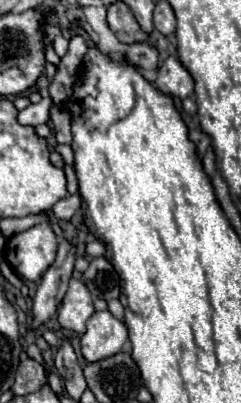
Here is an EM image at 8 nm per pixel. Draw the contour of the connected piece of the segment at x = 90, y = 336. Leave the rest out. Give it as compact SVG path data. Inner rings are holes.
M108 310L96 312L88 320L88 330L82 336L82 356L86 362L98 362L118 354L128 340L126 324L114 318Z

